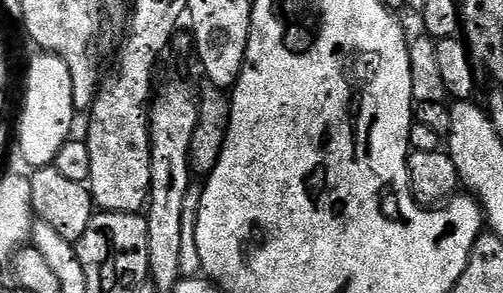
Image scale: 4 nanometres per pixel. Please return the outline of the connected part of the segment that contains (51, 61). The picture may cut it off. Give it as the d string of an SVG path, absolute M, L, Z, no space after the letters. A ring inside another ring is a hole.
M38 53L26 71L26 100L22 103L22 116L18 119L18 147L22 150L22 159L31 163L31 168L48 167L53 164L56 153L71 138L76 112L72 105L72 76L68 73L68 65L60 61L60 57L49 53Z

